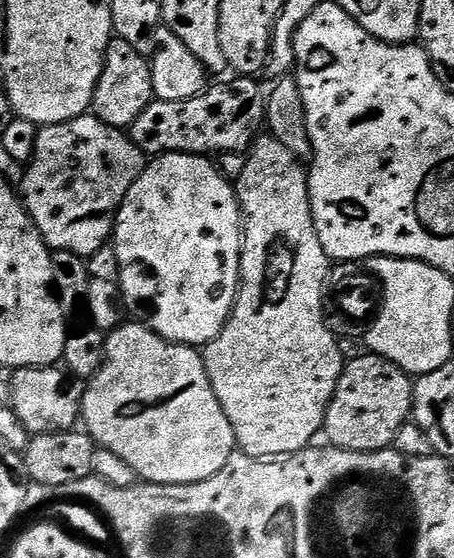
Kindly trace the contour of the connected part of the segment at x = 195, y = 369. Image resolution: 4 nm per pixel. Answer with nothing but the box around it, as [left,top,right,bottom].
[80,322,236,484]

